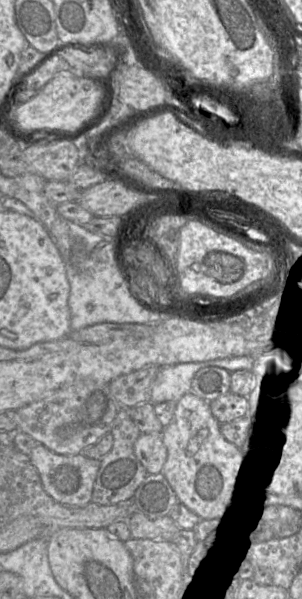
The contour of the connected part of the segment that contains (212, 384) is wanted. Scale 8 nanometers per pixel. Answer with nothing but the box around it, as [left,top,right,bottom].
[191,366,231,402]

